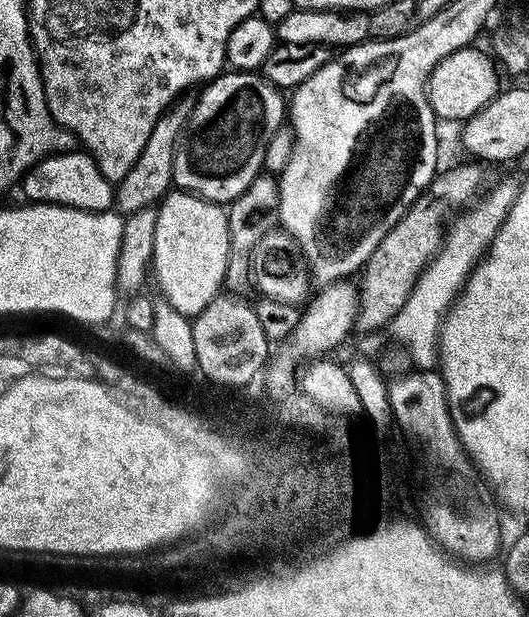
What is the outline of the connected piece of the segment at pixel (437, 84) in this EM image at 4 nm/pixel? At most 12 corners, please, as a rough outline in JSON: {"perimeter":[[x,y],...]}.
{"perimeter":[[486,53],[445,56],[427,81],[436,119],[462,124],[501,93]]}

